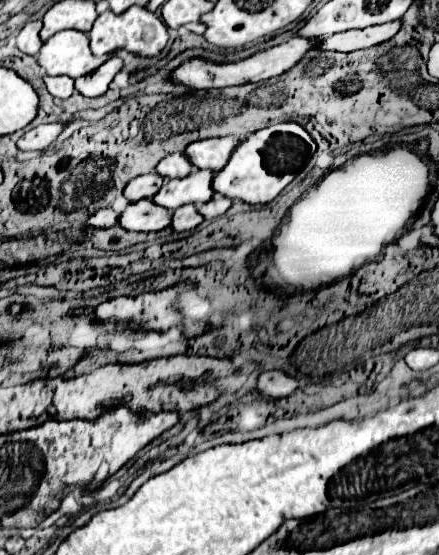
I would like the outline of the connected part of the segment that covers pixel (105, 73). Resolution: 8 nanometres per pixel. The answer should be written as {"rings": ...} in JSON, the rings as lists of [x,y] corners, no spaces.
{"rings":[[[112,56],[108,62],[104,62],[98,70],[90,72],[90,76],[82,76],[76,80],[76,90],[82,96],[100,96],[108,90],[108,84],[114,80],[116,72],[122,68],[122,60],[118,56]]]}

